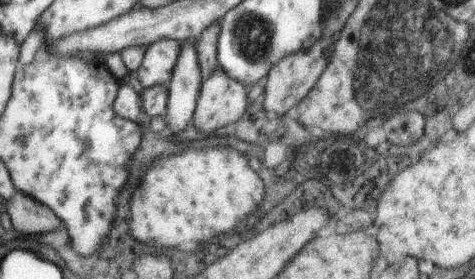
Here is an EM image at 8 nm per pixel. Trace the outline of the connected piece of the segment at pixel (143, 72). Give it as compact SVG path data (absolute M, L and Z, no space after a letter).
M161 39L147 46L141 66L135 74L139 88L146 89L169 84L181 52L179 43L177 39Z

